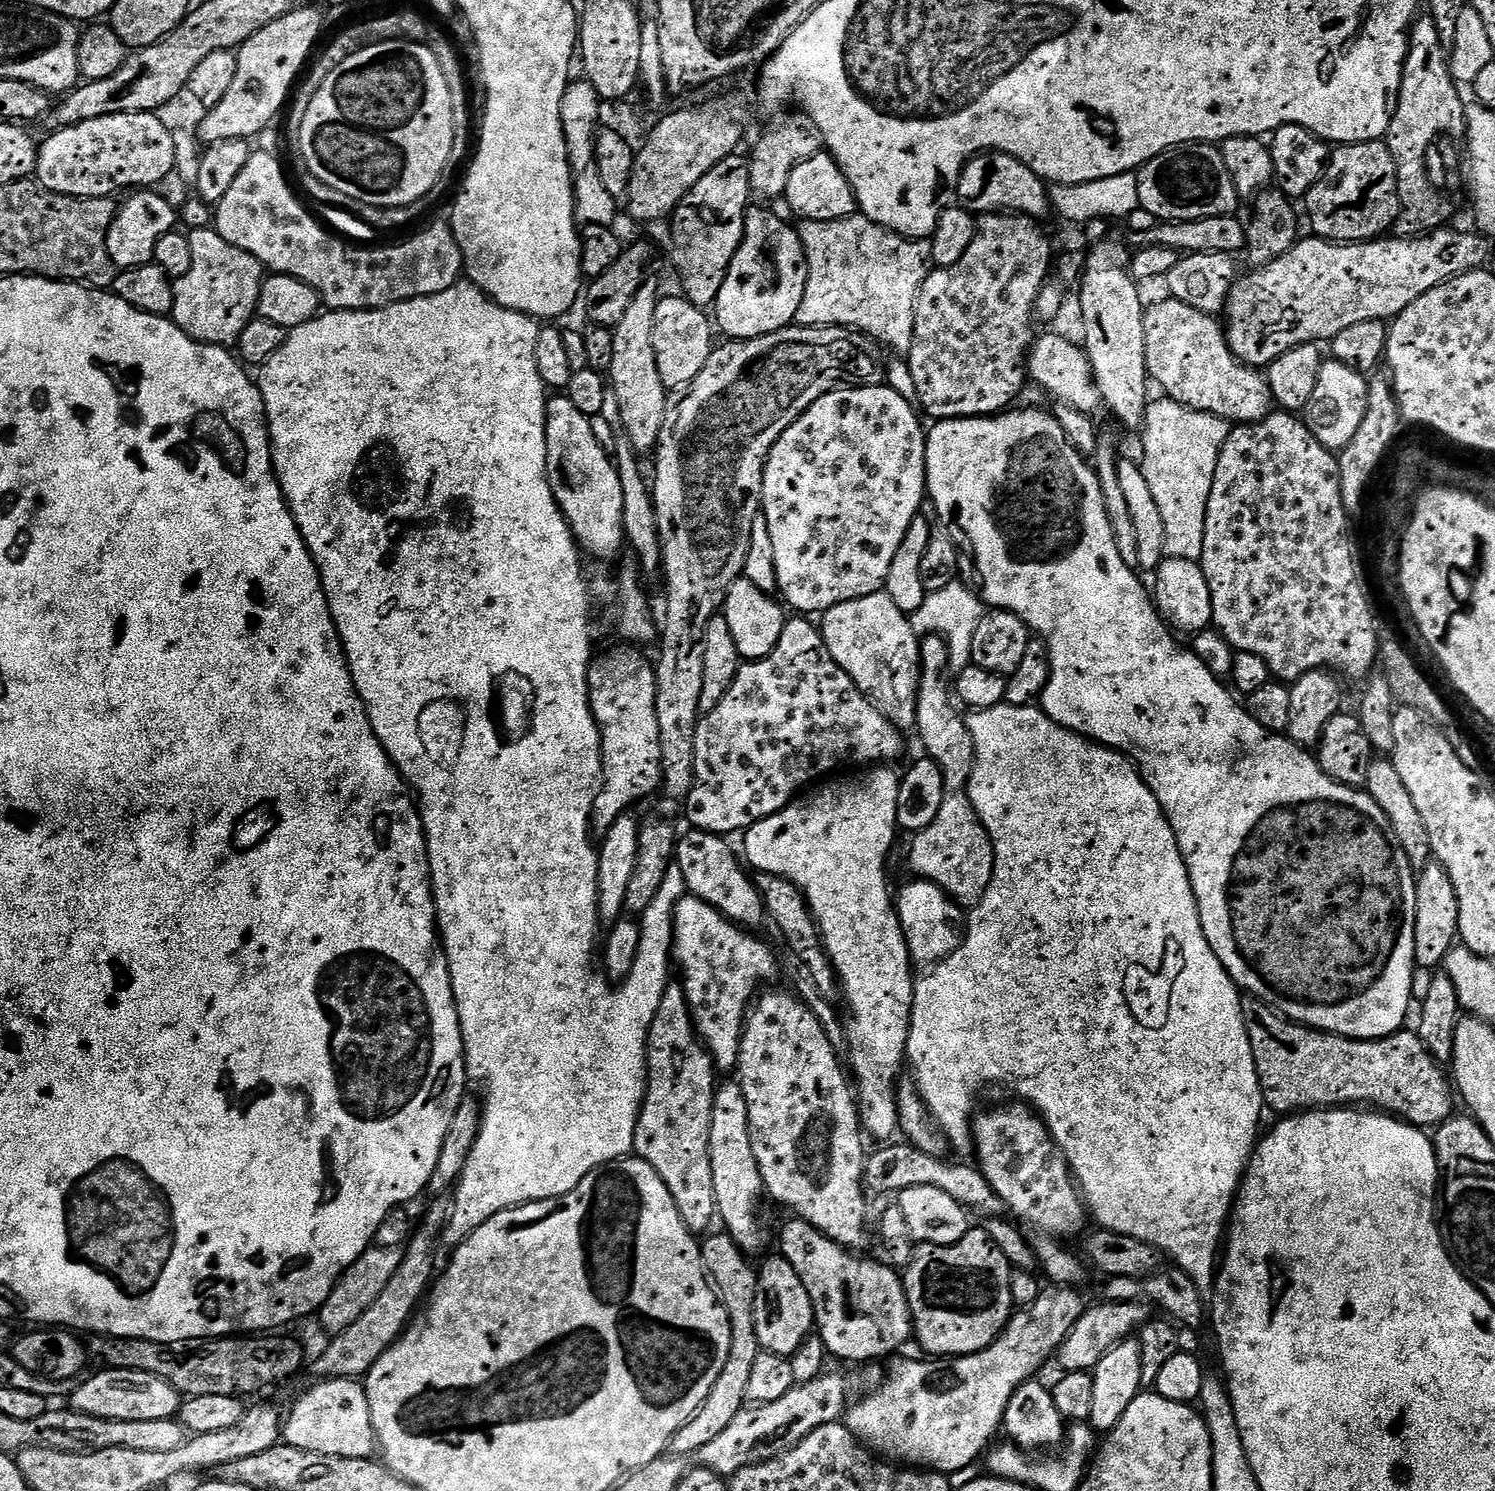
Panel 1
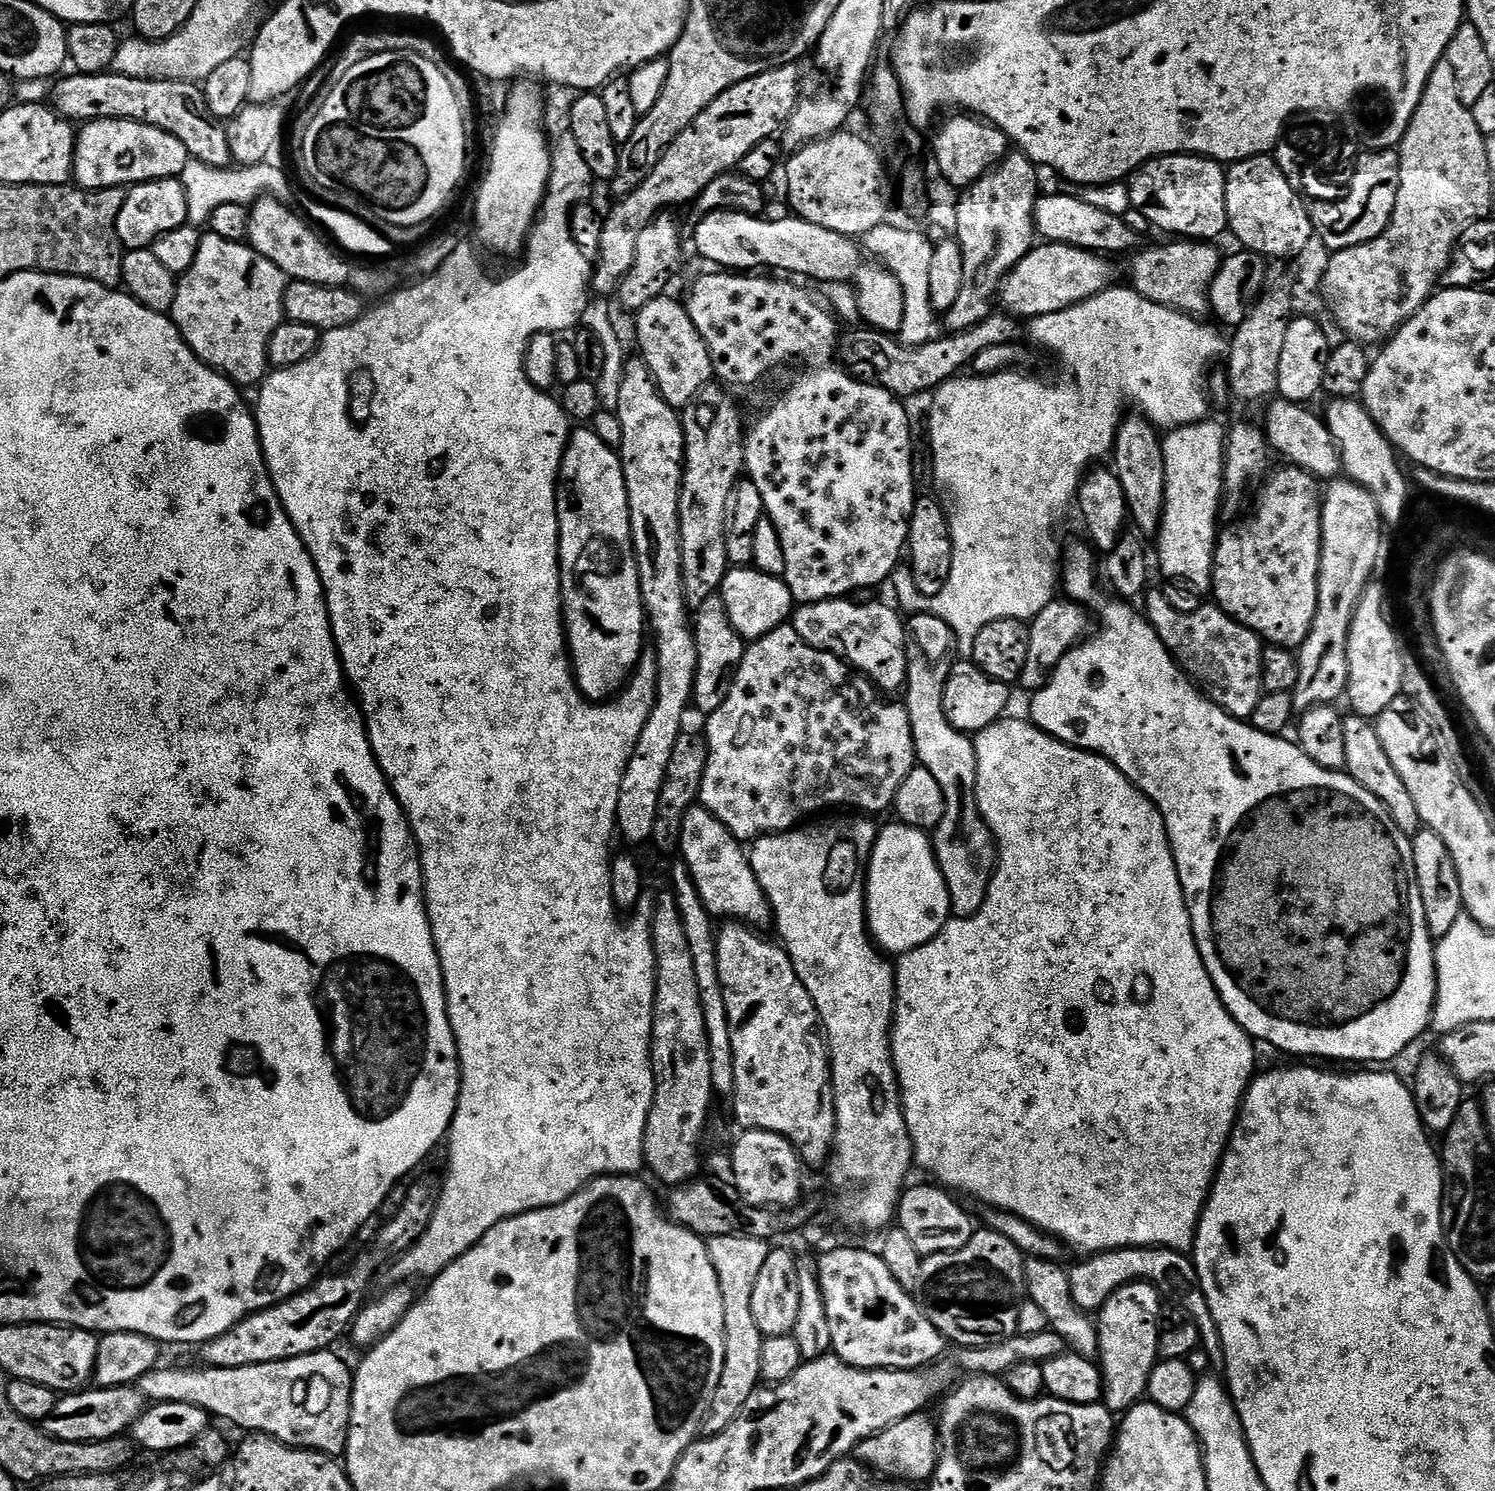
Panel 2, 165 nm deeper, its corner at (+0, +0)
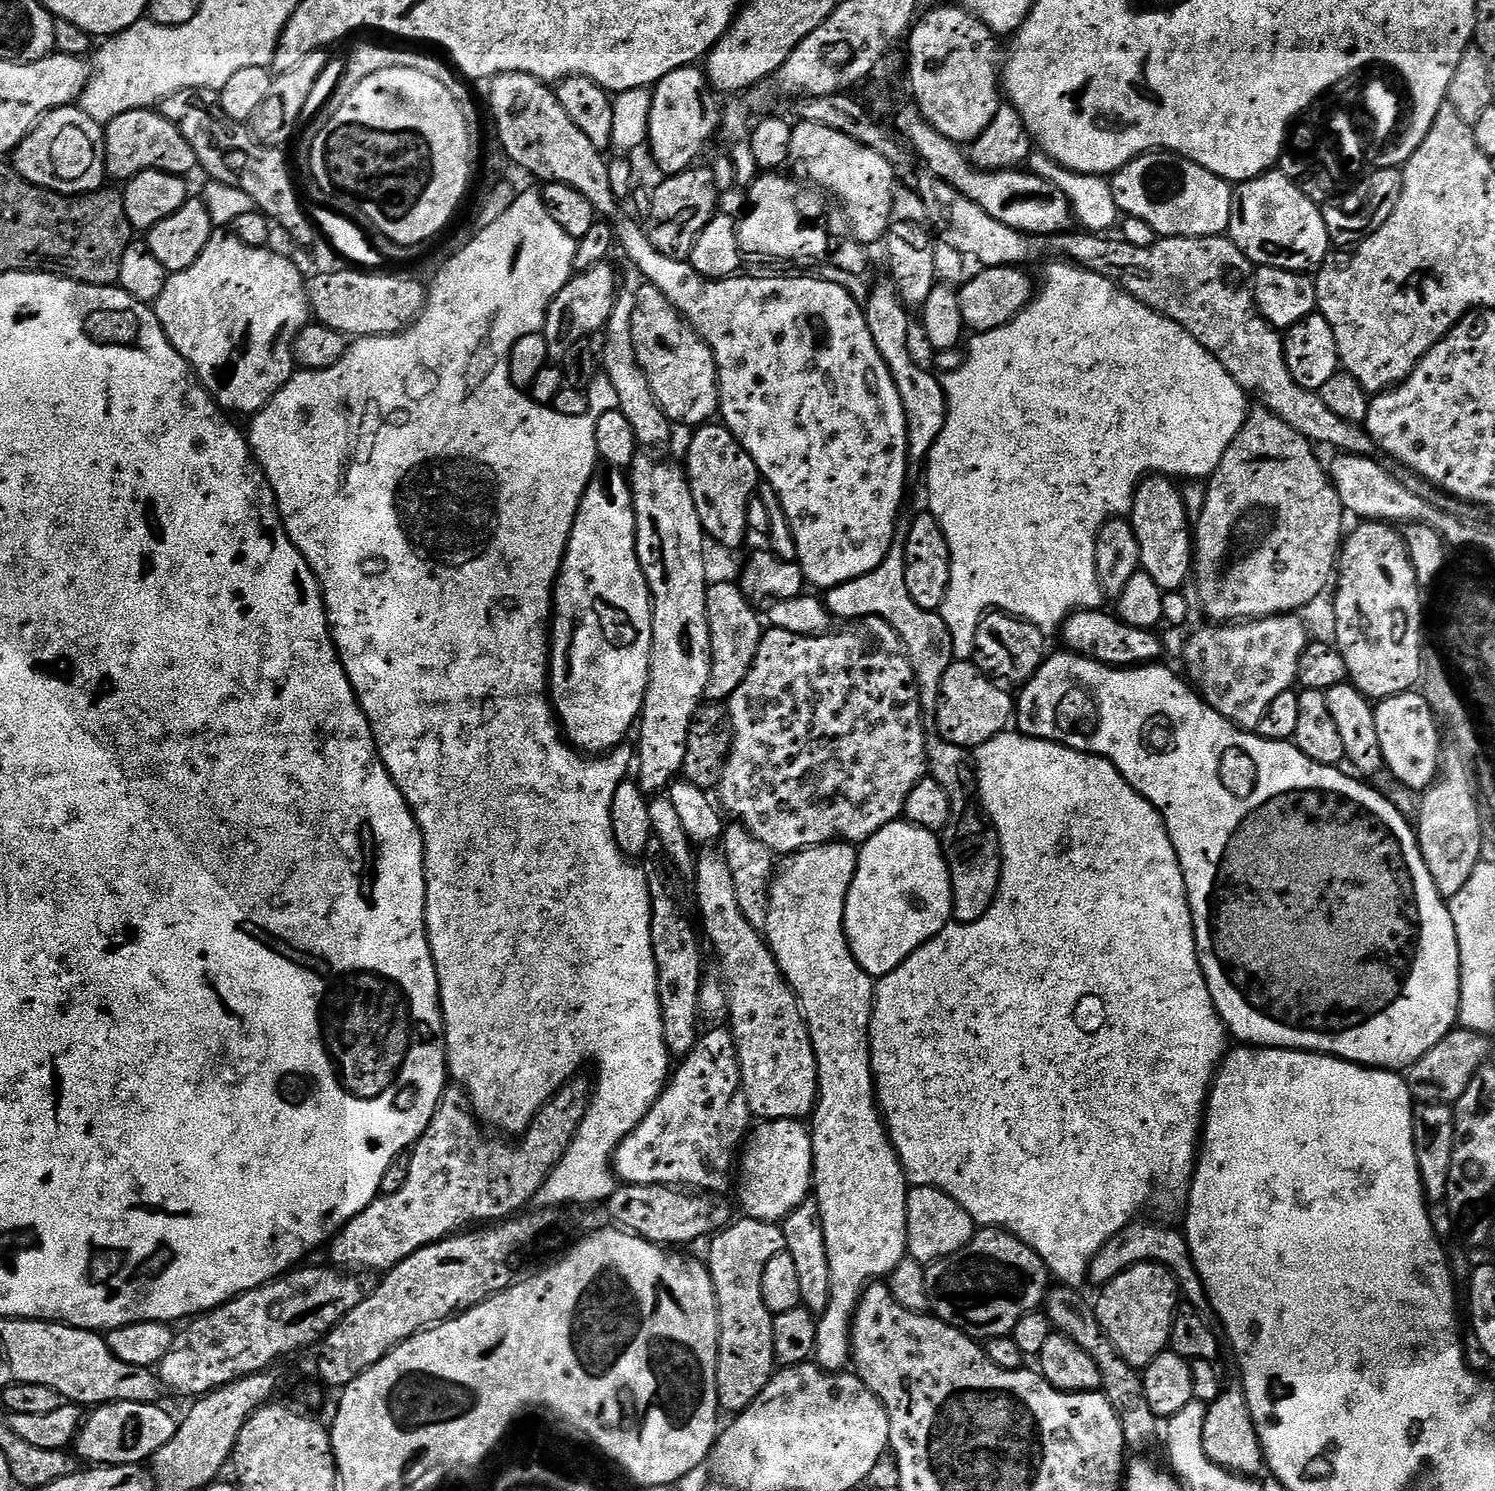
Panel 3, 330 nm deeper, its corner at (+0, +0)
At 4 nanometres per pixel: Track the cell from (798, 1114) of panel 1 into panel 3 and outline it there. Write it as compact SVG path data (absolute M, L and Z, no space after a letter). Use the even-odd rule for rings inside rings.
M701 851L696 860L694 886L696 904L700 907L699 923L703 935L712 939L728 979L726 1012L732 1015L730 1031L736 1039L746 1102L753 1117L760 1122L811 1117L820 1079L800 1002L784 979L767 939L742 914L738 894L734 894L734 878L723 851Z

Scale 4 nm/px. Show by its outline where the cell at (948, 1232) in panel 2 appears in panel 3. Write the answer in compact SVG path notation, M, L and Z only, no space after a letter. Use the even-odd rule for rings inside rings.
M930 1186L909 1187L906 1202L907 1255L913 1256L919 1264L927 1266L950 1254L958 1254L962 1246L976 1237L977 1231L978 1226L970 1218L970 1214L966 1214L963 1206L954 1202L950 1194Z

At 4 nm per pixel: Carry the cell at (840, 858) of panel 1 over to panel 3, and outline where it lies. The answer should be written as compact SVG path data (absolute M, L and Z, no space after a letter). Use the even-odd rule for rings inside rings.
M833 842L819 844L813 848L803 848L791 857L792 860L784 869L779 869L778 875L772 882L772 894L768 897L768 921L762 930L768 941L776 961L778 962L784 979L792 988L800 1002L800 1011L804 1013L804 1020L808 1023L808 1033L814 1046L816 1055L816 1069L818 1070L818 1095L816 1107L810 1117L810 1129L813 1140L813 1170L814 1170L814 1199L816 1205L822 1210L822 1226L826 1230L826 1258L830 1262L830 1282L832 1293L826 1310L819 1317L818 1342L816 1343L815 1363L819 1364L826 1372L842 1372L849 1367L853 1359L852 1354L852 1323L856 1315L858 1305L862 1300L862 1293L869 1284L879 1281L881 1278L891 1276L892 1271L902 1262L908 1250L908 1235L906 1234L906 1202L908 1201L908 1189L910 1187L908 1177L904 1175L904 1167L900 1164L900 1155L888 1137L888 1129L884 1127L880 1115L878 1101L876 1099L876 1083L872 1081L872 1055L868 1045L868 1027L872 1017L872 1001L874 999L874 980L867 976L862 966L852 957L852 951L848 945L848 939L844 933L844 911L846 910L846 898L850 886L854 882L854 874L858 866L858 848L852 842Z

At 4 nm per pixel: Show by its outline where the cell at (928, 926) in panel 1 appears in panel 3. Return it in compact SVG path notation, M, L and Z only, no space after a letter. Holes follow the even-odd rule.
M897 822L895 824L886 825L882 830L878 830L868 840L863 841L863 843L859 845L858 866L854 874L854 882L850 886L848 897L846 898L844 933L846 934L848 945L852 951L852 957L859 962L867 976L879 978L893 972L907 956L914 954L914 950L918 950L928 940L934 939L952 919L952 883L950 882L950 874L948 873L948 864L944 861L942 840L937 833L926 830L925 828L920 828L917 824Z

